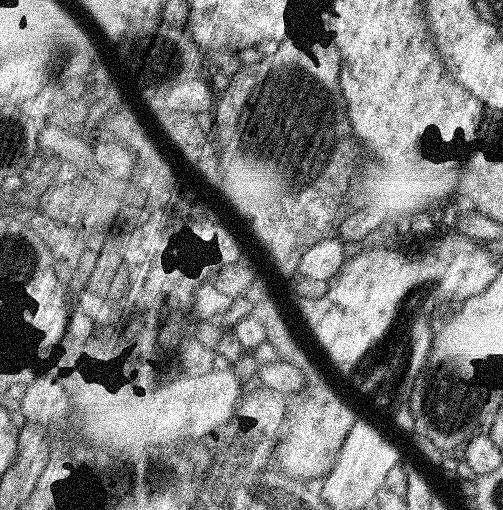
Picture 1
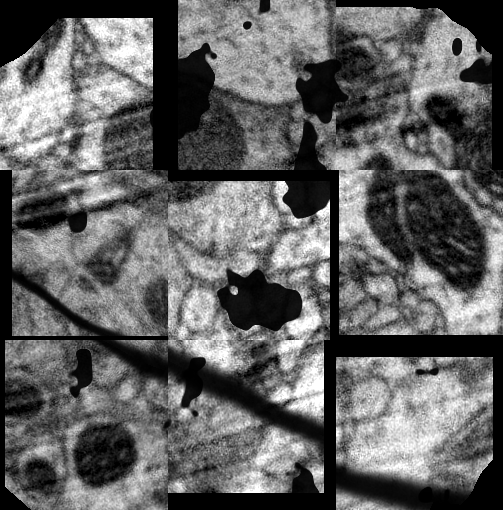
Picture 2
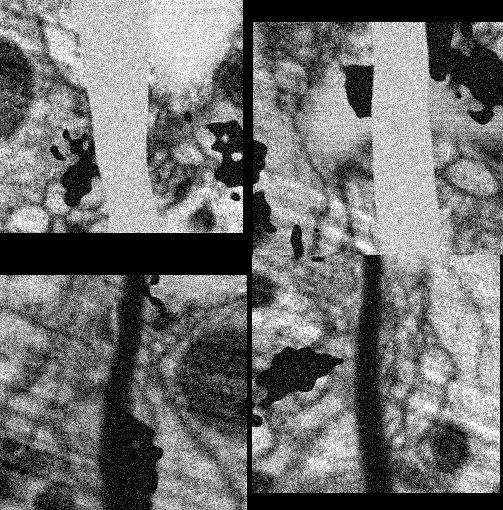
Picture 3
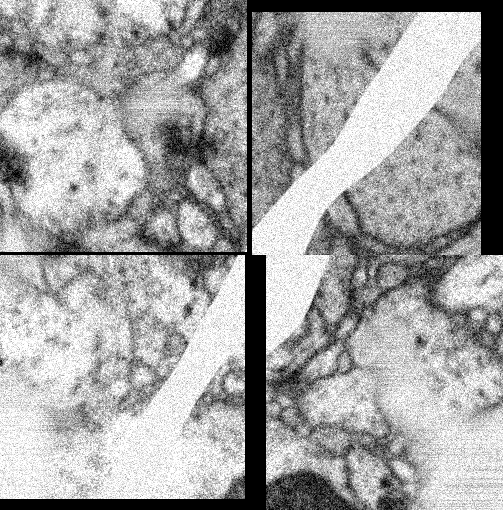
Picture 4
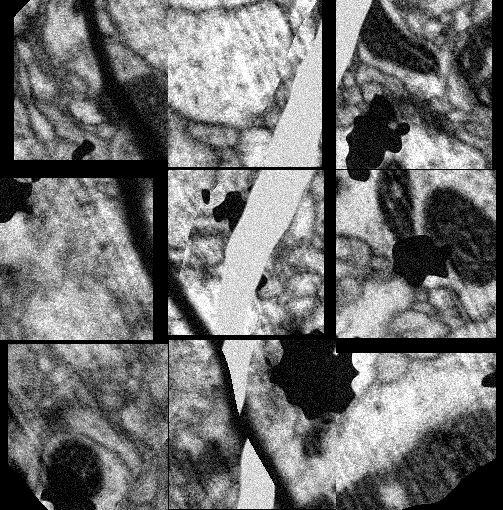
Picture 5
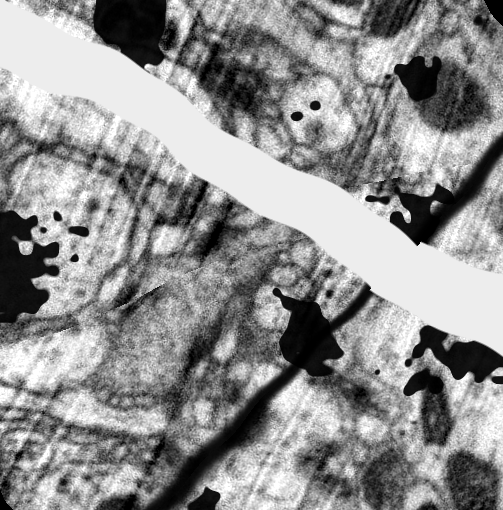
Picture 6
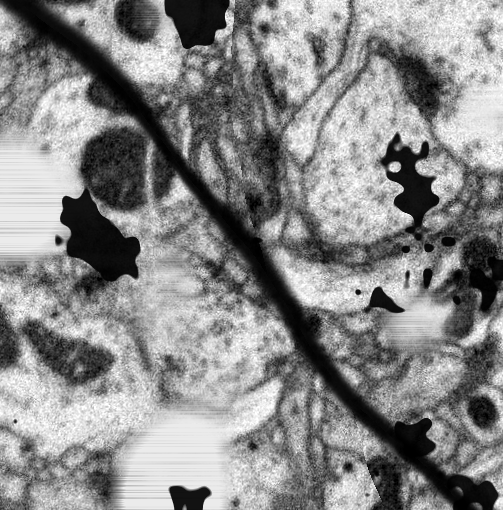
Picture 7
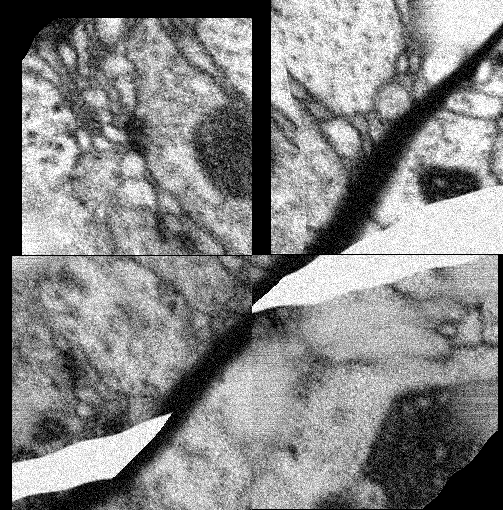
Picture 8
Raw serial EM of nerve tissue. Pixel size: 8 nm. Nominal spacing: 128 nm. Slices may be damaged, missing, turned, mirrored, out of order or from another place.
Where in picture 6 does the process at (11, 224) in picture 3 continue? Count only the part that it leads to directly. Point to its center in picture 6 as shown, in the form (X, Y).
(113, 285)

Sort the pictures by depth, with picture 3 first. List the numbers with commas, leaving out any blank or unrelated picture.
3, 1, 2, 5, 8, 4, 6, 7

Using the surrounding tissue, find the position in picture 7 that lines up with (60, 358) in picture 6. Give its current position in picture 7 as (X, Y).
(303, 28)

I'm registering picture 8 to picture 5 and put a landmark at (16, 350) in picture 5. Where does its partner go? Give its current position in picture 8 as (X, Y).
(50, 345)

